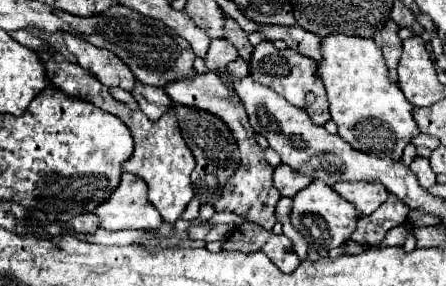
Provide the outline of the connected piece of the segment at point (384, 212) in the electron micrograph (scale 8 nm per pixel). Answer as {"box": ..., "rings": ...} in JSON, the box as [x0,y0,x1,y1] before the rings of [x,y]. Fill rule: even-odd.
{"box":[349,195,411,245],"rings":[[[389,195],[385,205],[381,205],[371,215],[359,215],[357,229],[349,239],[361,243],[361,245],[377,245],[385,237],[385,233],[397,225],[403,225],[407,221],[411,207],[405,205],[397,195]]]}

